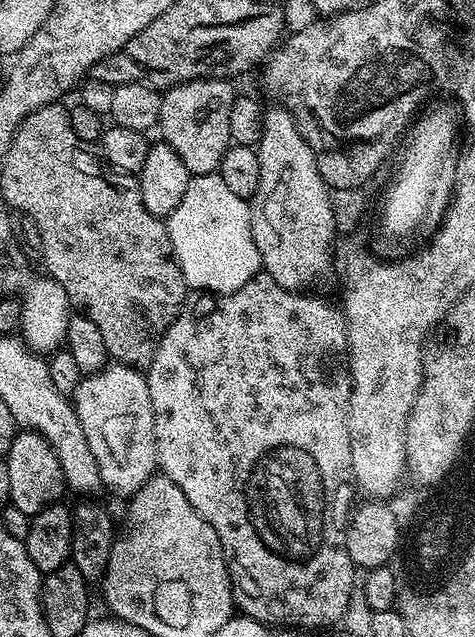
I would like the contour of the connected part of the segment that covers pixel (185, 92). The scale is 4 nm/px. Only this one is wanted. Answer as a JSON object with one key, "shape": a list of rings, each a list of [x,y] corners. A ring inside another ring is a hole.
{"shape":[[[205,77],[199,80],[189,80],[186,83],[177,84],[162,93],[160,102],[160,122],[158,131],[161,132],[162,141],[171,145],[172,149],[183,159],[190,175],[217,172],[220,169],[222,156],[231,146],[230,138],[230,112],[235,99],[235,91],[228,79]]]}

